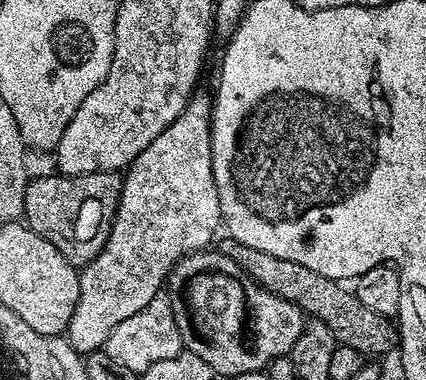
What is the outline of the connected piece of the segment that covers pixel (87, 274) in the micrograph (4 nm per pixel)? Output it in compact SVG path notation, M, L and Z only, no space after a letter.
M192 93L191 99L187 101L187 106L181 112L181 116L177 116L177 120L173 120L173 124L169 124L169 128L165 128L165 132L161 132L161 136L157 136L157 140L153 140L153 144L149 144L149 148L142 150L138 156L126 167L123 174L123 188L119 197L119 207L115 213L115 220L111 225L109 240L105 244L105 248L101 248L101 252L88 266L82 267L79 275L79 299L77 300L77 308L73 308L73 316L67 325L66 339L70 342L71 347L81 355L92 354L94 350L101 350L105 343L109 340L109 334L117 328L117 324L121 324L123 320L129 320L129 316L136 315L141 312L141 308L145 308L145 304L149 304L149 300L160 297L159 290L170 279L171 269L175 267L180 260L188 254L194 254L200 250L206 250L212 245L211 242L215 238L215 233L221 230L223 217L221 216L221 200L217 196L217 184L213 180L213 156L211 155L211 118L213 111L213 98L209 94Z

